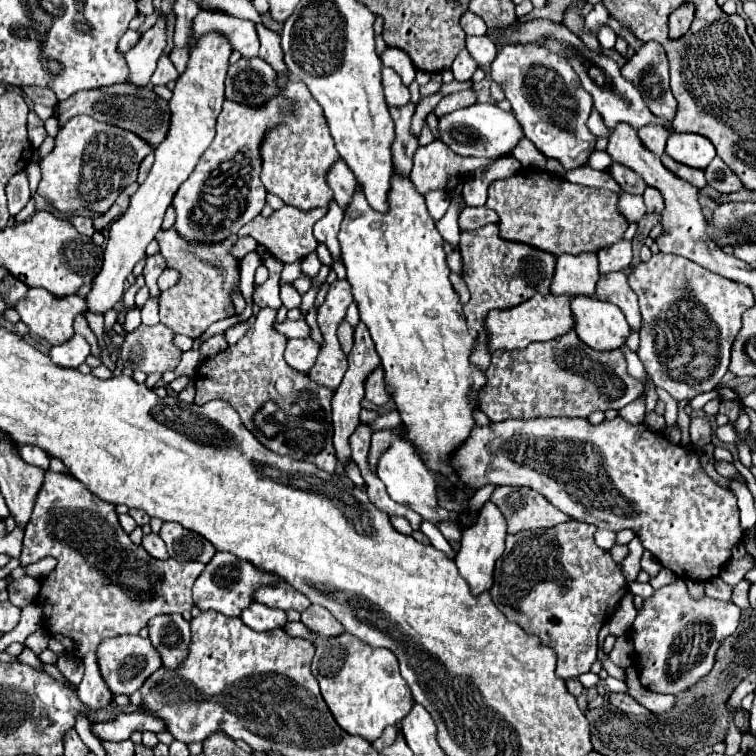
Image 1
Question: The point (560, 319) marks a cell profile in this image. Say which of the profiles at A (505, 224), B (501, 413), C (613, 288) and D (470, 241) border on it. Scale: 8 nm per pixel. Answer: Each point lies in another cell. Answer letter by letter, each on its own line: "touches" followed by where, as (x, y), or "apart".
A: apart
B: touches (531, 342)
C: apart
D: touches (507, 308)

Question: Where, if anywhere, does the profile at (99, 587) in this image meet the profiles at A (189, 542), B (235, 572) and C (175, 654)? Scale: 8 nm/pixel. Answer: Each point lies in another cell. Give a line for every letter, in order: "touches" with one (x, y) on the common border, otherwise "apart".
A: touches (186, 561)
B: touches (193, 585)
C: touches (162, 614)

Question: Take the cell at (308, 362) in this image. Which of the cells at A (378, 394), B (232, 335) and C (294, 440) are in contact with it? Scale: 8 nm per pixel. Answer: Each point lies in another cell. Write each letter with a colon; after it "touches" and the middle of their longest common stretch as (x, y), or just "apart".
A: apart
B: apart
C: touches (287, 363)

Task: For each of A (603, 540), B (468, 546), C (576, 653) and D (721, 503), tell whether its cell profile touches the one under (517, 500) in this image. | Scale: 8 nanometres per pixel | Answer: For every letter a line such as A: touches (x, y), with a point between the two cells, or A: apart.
A: apart
B: touches (501, 514)
C: touches (539, 529)
D: touches (541, 494)

